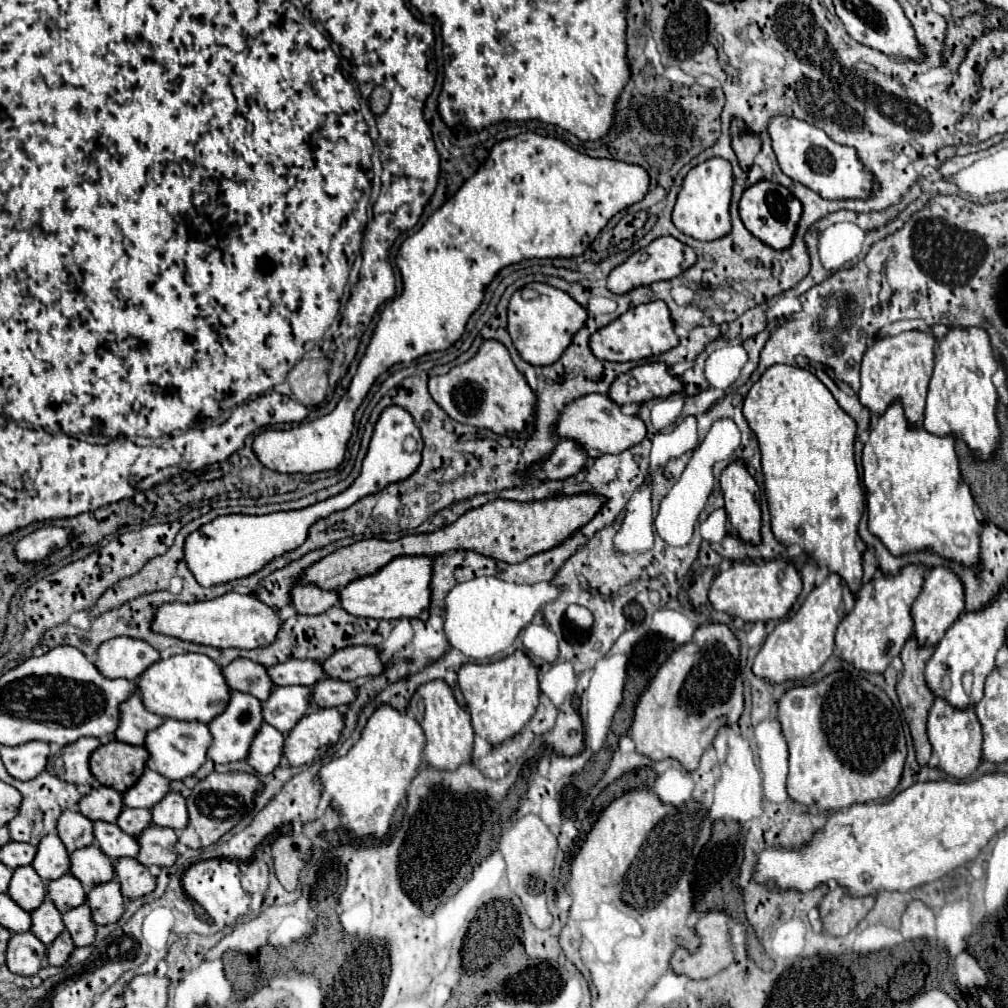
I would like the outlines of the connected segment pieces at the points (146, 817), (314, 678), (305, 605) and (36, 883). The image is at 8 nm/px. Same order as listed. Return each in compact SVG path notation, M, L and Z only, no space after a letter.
M123 809L117 817L117 825L127 835L139 835L149 823L151 823L151 811L149 809Z
M285 661L267 667L273 685L315 685L325 673L317 661Z
M295 585L291 589L291 605L299 615L319 615L325 613L339 601L335 591L323 591L315 585Z
M23 865L23 867L17 867L13 871L7 895L21 909L27 909L27 911L37 909L43 903L45 893L47 893L47 887L45 887L43 879L35 873L35 869L31 865Z

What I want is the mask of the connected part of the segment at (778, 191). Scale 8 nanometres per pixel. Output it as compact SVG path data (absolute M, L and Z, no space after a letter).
M757 181L751 185L741 201L739 201L739 215L745 227L763 243L767 243L773 249L785 249L791 245L791 235L797 229L799 217L801 217L801 203L793 197L789 189L785 189L779 183L773 181Z

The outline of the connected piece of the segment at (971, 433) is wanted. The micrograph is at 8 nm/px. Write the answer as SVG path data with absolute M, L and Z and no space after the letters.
M951 327L943 339L939 339L935 353L923 427L935 435L961 437L977 457L991 457L999 443L999 427L995 419L997 389L991 381L997 365L999 357L983 327Z

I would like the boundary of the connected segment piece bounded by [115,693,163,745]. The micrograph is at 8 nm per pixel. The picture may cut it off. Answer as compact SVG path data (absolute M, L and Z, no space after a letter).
M133 693L127 701L123 701L123 705L119 705L119 729L115 731L115 737L129 745L143 745L145 733L161 723L163 719L155 713L149 713L143 707L141 697Z

